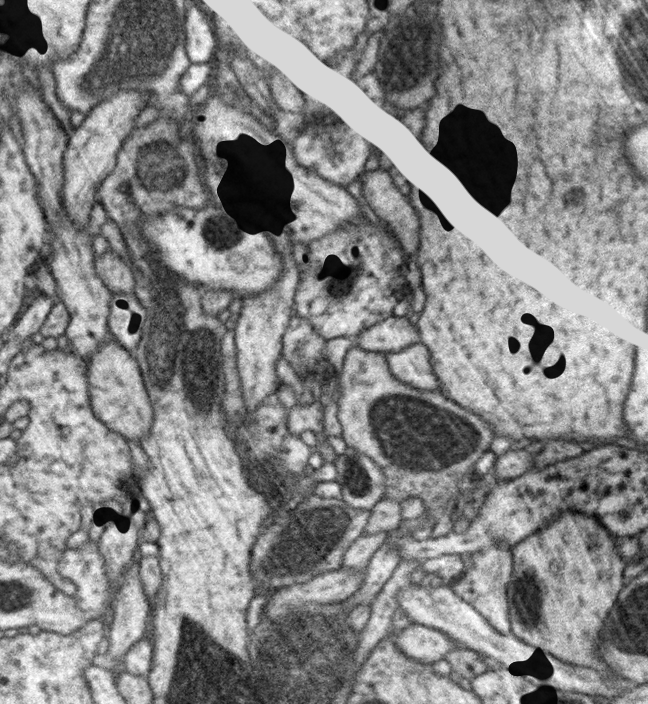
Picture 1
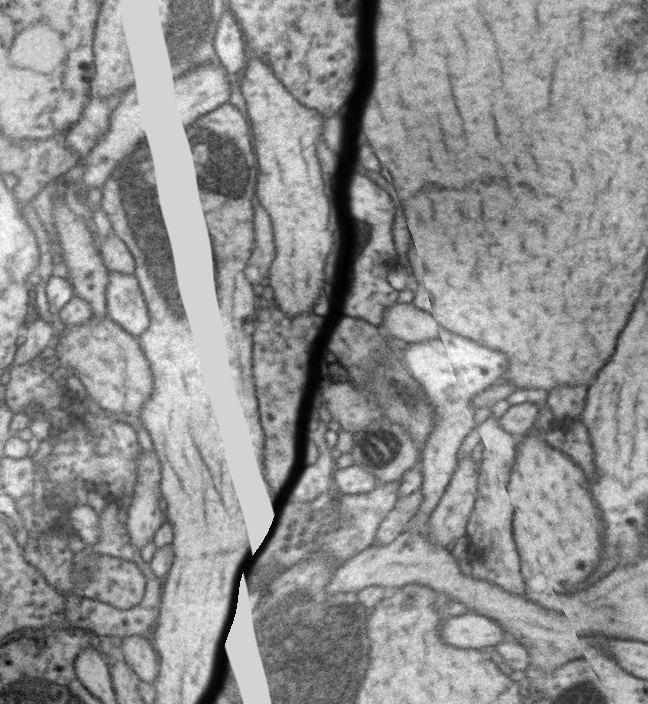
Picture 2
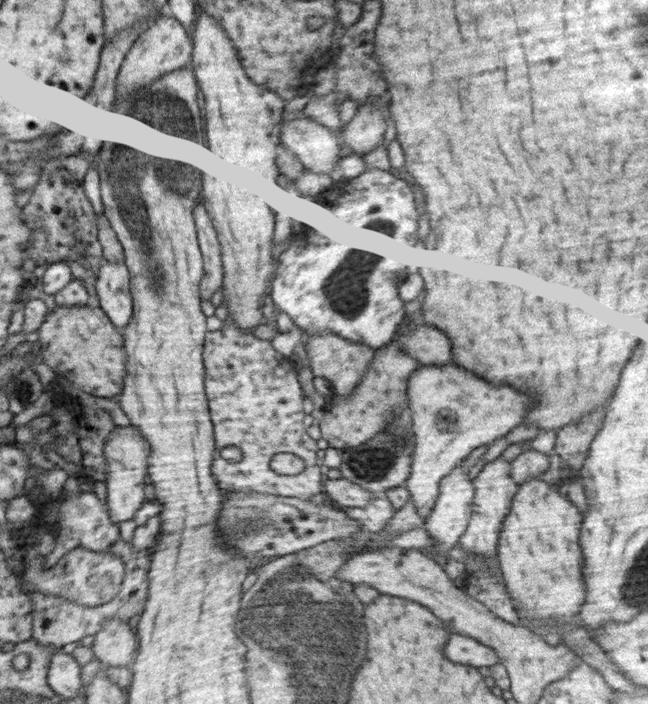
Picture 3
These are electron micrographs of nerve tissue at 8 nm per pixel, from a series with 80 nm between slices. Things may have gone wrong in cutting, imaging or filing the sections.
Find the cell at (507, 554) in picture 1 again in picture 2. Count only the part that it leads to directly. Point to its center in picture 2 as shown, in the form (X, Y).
(492, 552)

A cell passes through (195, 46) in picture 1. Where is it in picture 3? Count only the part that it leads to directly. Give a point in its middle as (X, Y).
(182, 2)

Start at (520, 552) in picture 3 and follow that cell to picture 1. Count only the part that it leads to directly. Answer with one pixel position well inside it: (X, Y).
(563, 583)

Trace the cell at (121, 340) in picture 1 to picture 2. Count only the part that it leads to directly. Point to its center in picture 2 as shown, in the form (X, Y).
(127, 308)

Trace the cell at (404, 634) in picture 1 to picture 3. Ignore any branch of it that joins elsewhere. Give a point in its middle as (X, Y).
(461, 649)

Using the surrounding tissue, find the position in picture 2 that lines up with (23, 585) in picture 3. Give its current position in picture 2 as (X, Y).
(43, 576)

